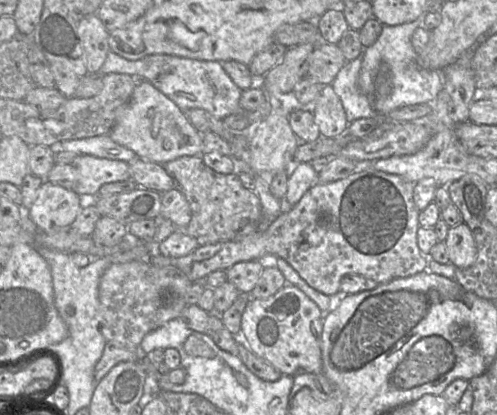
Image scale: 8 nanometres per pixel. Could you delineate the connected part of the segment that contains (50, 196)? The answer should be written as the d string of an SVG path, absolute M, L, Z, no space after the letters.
M44 180L28 217L40 231L68 229L80 210L80 196L75 191Z

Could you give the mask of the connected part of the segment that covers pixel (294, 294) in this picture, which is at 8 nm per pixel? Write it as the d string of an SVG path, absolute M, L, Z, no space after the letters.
M286 285L277 293L266 299L250 299L241 319L240 336L237 342L243 341L260 359L269 363L282 375L295 376L297 373L322 373L321 333L323 312L303 291L294 285Z

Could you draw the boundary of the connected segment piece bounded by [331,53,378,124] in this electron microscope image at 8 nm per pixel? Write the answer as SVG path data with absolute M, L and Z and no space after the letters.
M361 53L356 59L347 62L331 83L342 102L349 124L360 118L378 118L371 99L358 87L363 56Z

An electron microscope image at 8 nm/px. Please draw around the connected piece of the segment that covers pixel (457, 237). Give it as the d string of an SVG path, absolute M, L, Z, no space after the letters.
M465 223L449 228L444 243L450 264L461 269L473 265L477 257L477 247L474 236Z

